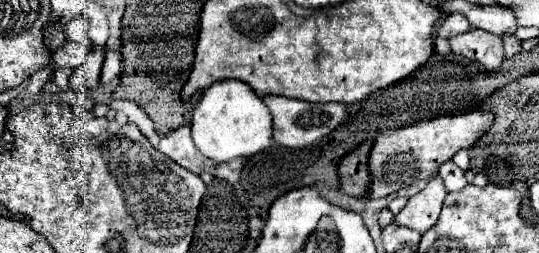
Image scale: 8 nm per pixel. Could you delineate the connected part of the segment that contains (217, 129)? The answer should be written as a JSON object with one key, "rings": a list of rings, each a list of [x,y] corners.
{"rings":[[[223,80],[203,92],[201,102],[193,110],[191,132],[203,156],[215,162],[229,162],[233,158],[251,158],[267,148],[273,140],[273,118],[263,100],[247,84]]]}

